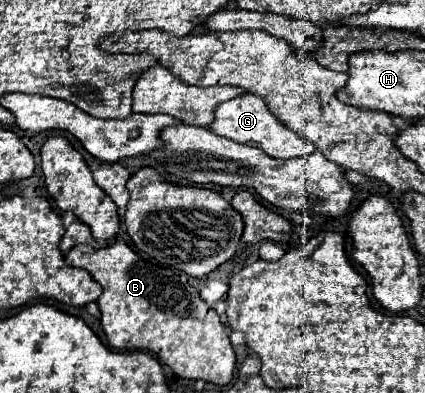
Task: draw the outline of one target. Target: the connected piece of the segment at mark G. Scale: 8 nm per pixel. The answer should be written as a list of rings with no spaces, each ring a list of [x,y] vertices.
[[[243,94],[243,96],[237,96],[233,100],[227,100],[227,102],[219,104],[217,110],[215,110],[215,120],[213,120],[213,124],[209,128],[215,134],[225,136],[229,140],[259,146],[261,150],[265,150],[273,158],[287,160],[287,158],[307,156],[307,154],[313,154],[317,150],[313,142],[305,140],[295,130],[281,124],[281,120],[273,112],[269,112],[267,102],[261,100],[261,96],[257,96],[257,94]]]

